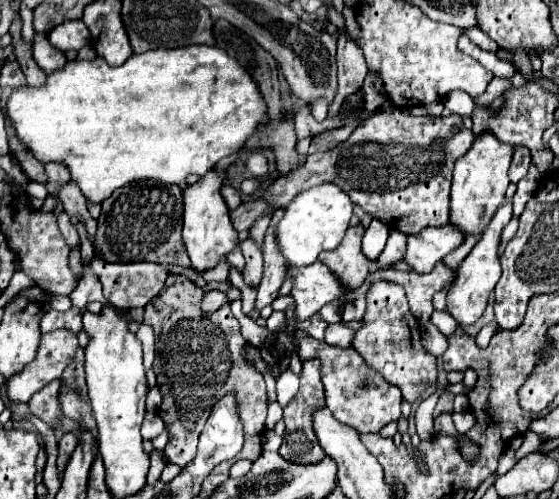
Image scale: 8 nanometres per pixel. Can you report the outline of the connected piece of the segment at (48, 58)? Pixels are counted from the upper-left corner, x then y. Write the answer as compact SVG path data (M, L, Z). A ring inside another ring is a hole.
M42 33L34 35L32 51L34 51L36 63L44 69L44 73L54 73L54 69L62 69L62 65L66 65L66 55L62 51L54 49L50 45L48 37Z

